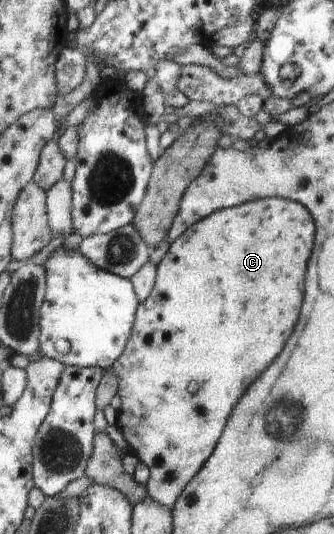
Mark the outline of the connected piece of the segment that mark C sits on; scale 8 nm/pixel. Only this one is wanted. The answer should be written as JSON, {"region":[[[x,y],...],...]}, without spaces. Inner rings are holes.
{"region":[[[266,198],[254,200],[236,207],[224,208],[213,213],[205,220],[193,225],[184,236],[177,239],[159,264],[157,284],[150,299],[141,305],[138,311],[137,327],[132,339],[126,347],[125,355],[113,365],[114,373],[121,379],[119,395],[122,397],[122,408],[119,411],[117,426],[125,436],[130,449],[151,472],[147,488],[158,503],[174,510],[182,493],[186,491],[194,478],[205,468],[206,462],[213,456],[225,429],[233,416],[242,397],[249,392],[264,372],[282,355],[294,329],[300,321],[304,299],[306,299],[306,283],[310,259],[316,249],[318,221],[312,210],[302,202],[286,198]]]}

